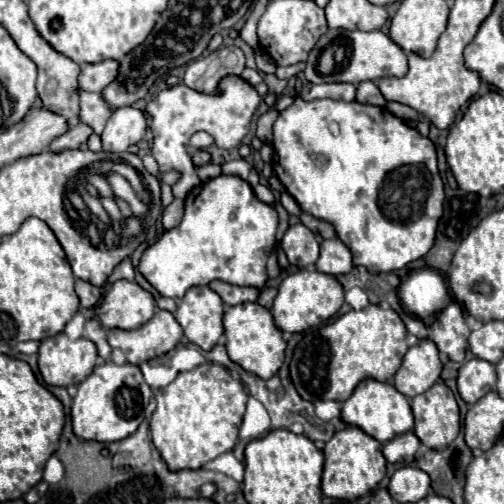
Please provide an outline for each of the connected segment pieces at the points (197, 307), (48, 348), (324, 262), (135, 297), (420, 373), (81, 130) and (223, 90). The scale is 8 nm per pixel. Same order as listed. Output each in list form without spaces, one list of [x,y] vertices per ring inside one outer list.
[[[208,286],[190,288],[186,296],[180,300],[174,318],[182,324],[188,342],[208,352],[224,334],[222,308],[224,304],[220,296],[212,292]]]
[[[64,332],[44,338],[38,350],[38,368],[46,384],[80,384],[96,364],[96,346],[86,338],[70,340]]]
[[[338,238],[324,240],[320,244],[320,258],[316,262],[316,268],[324,274],[330,274],[330,276],[348,274],[354,268],[352,254]]]
[[[118,280],[106,294],[96,318],[106,330],[136,330],[154,316],[154,306],[154,298],[136,282]]]
[[[420,340],[406,352],[402,366],[394,376],[394,386],[406,398],[414,398],[436,384],[440,372],[442,362],[436,344],[432,344],[432,340]]]
[[[74,120],[70,124],[72,126],[50,144],[50,148],[54,152],[62,152],[62,150],[68,150],[68,148],[78,148],[80,144],[84,144],[90,138],[92,128],[88,124],[84,124],[82,120]]]
[[[224,76],[218,84],[216,96],[208,96],[204,92],[192,90],[186,84],[176,84],[162,90],[152,102],[148,102],[146,112],[150,114],[150,120],[152,120],[150,128],[154,134],[152,156],[156,158],[158,168],[162,172],[168,172],[168,170],[181,172],[180,179],[172,185],[174,197],[184,199],[196,184],[200,184],[200,178],[192,162],[188,160],[188,152],[186,152],[186,146],[192,134],[206,130],[208,134],[214,136],[220,148],[234,148],[248,134],[250,120],[256,108],[260,106],[260,100],[262,98],[252,84],[248,84],[240,76]]]

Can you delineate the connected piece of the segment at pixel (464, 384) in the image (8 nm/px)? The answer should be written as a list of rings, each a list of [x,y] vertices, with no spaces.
[[[472,358],[464,362],[458,370],[458,394],[466,404],[478,402],[482,396],[486,396],[490,390],[494,390],[496,384],[496,372],[494,366],[486,360]]]

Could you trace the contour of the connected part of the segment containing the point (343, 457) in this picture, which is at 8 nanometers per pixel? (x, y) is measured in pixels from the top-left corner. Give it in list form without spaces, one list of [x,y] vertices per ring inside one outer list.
[[[344,428],[336,432],[324,446],[324,476],[322,492],[324,496],[352,502],[360,496],[366,496],[386,474],[386,460],[382,456],[382,444],[368,436],[360,428]]]

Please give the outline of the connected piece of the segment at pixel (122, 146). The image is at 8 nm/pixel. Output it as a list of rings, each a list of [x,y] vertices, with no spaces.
[[[124,106],[118,108],[106,122],[104,132],[102,132],[102,150],[104,152],[124,152],[128,150],[128,146],[138,144],[146,134],[146,114],[134,106]]]

